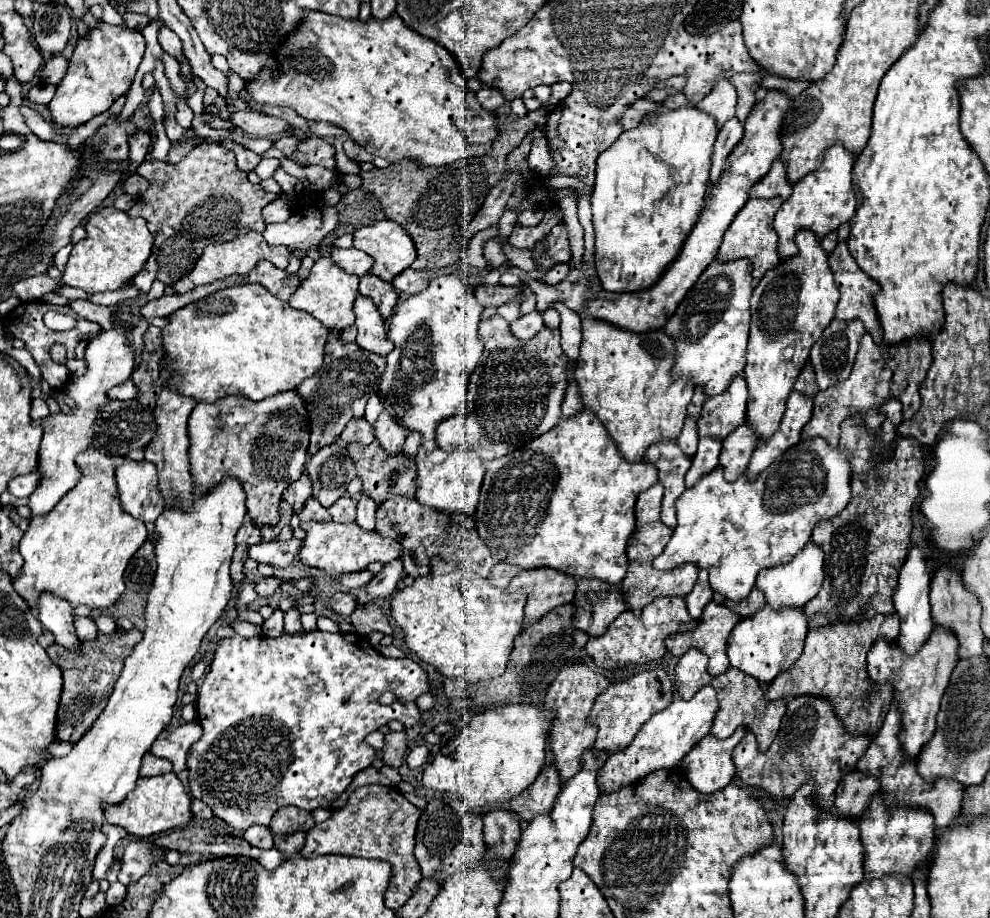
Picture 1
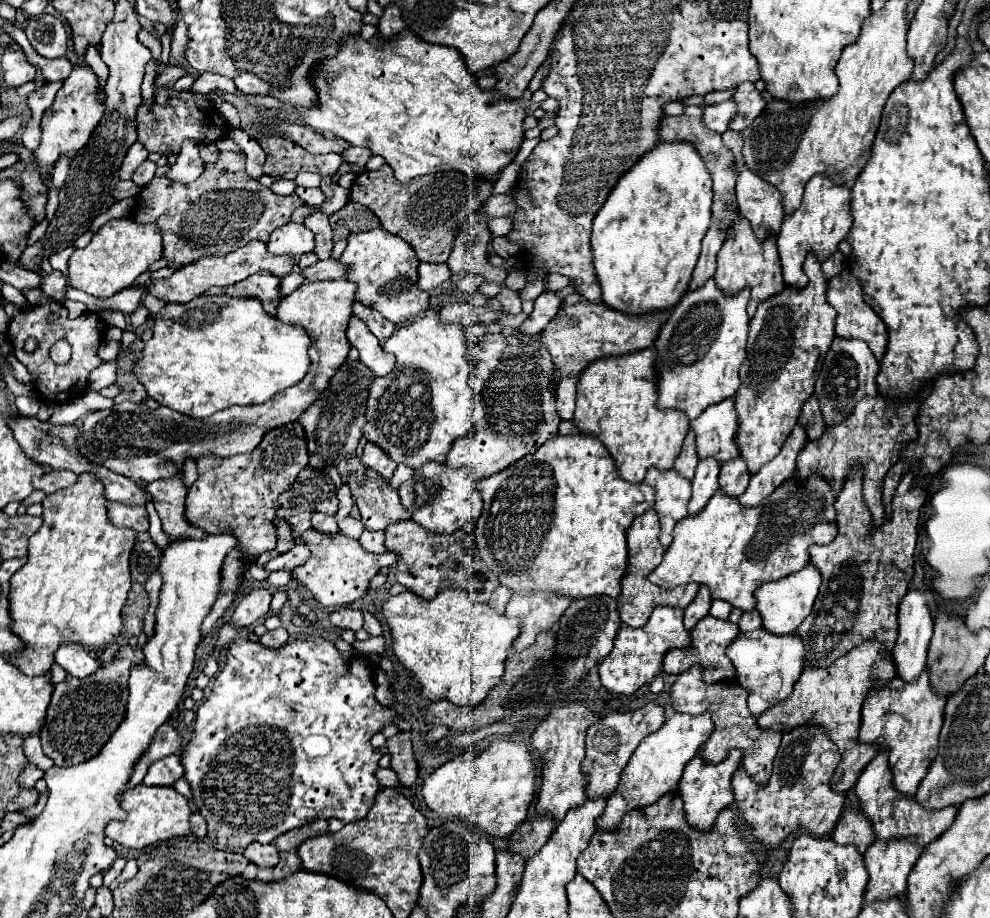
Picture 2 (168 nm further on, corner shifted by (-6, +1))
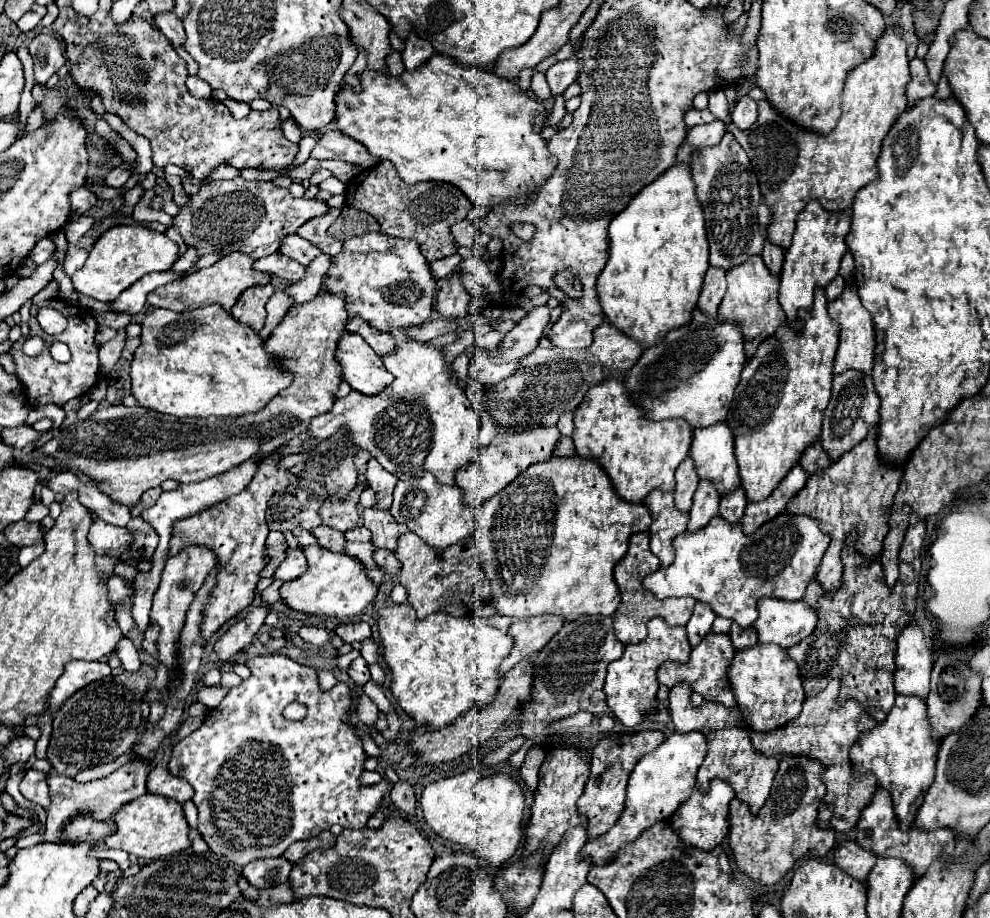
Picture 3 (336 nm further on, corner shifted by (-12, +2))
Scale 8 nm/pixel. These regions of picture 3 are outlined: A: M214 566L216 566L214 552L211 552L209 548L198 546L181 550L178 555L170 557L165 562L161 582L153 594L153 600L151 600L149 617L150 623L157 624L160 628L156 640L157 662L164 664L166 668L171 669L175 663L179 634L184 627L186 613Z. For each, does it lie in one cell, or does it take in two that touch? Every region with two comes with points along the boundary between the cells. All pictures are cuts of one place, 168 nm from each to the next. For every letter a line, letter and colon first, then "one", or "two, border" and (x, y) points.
A: one

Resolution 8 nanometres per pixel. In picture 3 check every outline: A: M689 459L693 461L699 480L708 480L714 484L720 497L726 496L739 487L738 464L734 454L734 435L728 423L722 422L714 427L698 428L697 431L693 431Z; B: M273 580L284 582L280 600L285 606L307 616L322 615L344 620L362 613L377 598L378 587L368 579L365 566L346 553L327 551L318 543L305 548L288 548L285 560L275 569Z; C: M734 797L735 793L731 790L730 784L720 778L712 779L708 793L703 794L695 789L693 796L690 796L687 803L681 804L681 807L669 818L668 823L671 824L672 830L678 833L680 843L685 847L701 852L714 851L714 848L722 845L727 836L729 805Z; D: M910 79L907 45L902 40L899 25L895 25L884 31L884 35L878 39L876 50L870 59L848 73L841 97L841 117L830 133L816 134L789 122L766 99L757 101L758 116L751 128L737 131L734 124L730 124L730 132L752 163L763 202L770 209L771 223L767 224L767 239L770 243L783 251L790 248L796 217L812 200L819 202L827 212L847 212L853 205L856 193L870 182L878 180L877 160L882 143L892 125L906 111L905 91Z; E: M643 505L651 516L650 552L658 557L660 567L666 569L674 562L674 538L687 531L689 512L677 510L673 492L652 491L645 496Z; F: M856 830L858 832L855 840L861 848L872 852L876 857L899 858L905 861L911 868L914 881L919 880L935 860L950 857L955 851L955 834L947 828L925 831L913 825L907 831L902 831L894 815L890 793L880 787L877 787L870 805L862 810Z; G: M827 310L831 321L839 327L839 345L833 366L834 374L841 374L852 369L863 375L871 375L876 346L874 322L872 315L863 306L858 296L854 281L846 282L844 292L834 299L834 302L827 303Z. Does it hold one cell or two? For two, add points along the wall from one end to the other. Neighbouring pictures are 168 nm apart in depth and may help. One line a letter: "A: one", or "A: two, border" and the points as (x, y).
A: one
B: two, border (303, 549), (303, 556), (306, 560), (305, 572), (297, 578), (290, 579), (284, 583)
C: one
D: one
E: one
F: one
G: one

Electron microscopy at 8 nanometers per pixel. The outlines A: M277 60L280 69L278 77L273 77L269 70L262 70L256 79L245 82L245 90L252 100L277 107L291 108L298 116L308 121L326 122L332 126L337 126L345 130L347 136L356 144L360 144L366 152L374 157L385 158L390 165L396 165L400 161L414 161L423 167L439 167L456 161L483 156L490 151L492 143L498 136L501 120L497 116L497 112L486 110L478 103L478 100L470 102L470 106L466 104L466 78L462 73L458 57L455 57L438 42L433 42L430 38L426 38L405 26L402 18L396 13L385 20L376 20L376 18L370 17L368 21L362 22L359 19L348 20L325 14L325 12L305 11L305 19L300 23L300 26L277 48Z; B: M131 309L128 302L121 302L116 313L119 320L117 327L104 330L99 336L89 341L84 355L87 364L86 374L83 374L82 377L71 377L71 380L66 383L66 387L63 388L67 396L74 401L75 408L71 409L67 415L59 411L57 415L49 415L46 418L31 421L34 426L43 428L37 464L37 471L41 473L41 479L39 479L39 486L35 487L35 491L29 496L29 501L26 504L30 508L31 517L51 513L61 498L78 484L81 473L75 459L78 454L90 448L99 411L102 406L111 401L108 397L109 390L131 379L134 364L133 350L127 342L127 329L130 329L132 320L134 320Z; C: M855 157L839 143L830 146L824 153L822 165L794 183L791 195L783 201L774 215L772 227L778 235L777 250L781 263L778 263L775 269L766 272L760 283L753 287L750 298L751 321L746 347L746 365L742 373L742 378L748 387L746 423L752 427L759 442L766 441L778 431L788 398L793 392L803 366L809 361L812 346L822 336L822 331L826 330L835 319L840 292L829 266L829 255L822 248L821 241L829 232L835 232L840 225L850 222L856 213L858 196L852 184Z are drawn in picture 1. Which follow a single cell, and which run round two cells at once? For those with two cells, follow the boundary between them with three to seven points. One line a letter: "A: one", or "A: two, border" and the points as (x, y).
A: one
B: one
C: two, border (820, 241), (808, 229), (800, 229), (794, 237), (798, 252), (792, 257), (781, 261)

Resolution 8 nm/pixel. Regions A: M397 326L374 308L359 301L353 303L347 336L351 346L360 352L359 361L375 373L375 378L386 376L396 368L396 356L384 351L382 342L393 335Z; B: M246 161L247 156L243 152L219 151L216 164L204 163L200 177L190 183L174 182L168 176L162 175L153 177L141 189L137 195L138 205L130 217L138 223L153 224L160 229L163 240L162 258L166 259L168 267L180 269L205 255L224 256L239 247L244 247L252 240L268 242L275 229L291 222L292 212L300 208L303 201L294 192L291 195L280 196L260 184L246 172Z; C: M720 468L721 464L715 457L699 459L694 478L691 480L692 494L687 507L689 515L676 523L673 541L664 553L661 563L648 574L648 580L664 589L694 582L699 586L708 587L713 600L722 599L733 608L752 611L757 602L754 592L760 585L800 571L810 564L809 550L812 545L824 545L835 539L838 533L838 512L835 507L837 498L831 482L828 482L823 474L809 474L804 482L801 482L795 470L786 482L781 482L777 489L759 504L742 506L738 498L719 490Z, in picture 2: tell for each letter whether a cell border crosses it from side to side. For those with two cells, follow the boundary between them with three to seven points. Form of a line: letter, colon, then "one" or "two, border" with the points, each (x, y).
A: two, border (353, 315), (358, 315), (367, 328), (381, 342)
B: one
C: two, border (718, 490), (708, 498), (698, 512), (689, 514)

